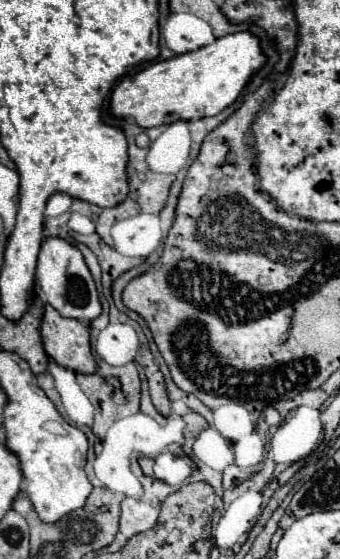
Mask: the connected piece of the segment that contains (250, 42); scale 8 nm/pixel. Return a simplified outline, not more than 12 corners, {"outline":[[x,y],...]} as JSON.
{"outline":[[253,34],[125,76],[109,112],[139,128],[215,116],[263,64]]}

